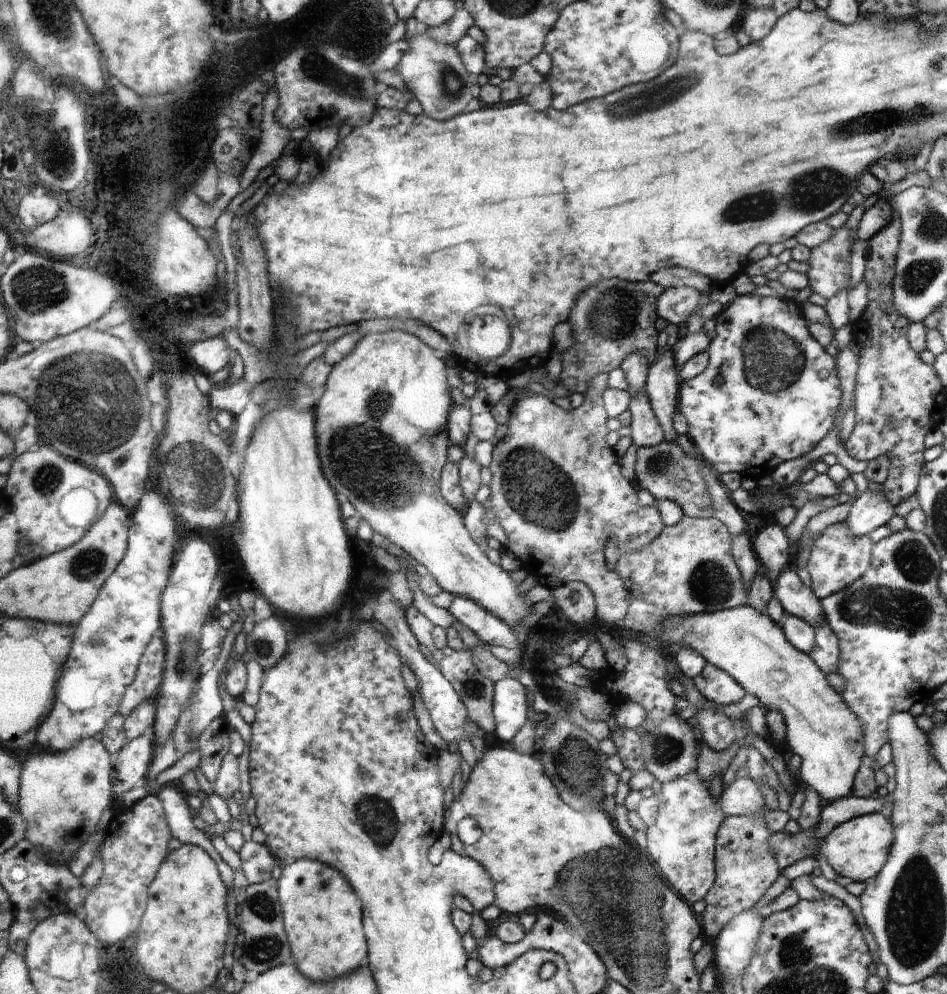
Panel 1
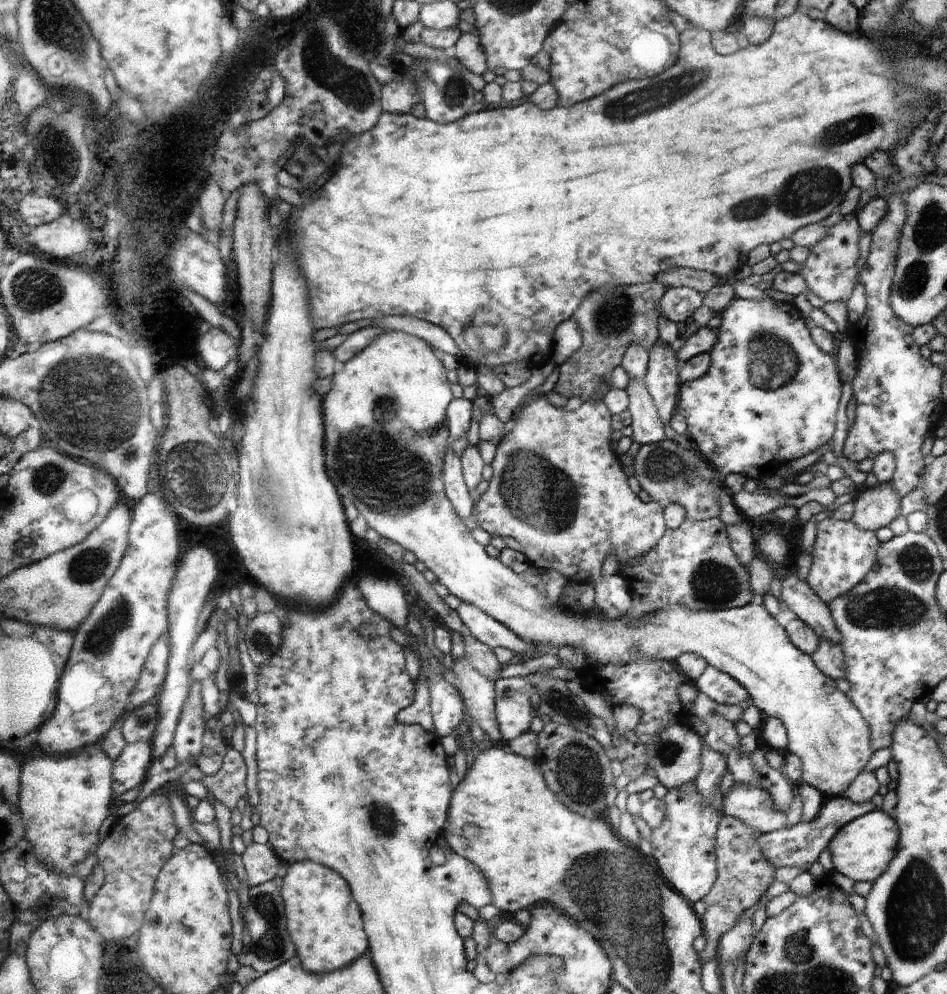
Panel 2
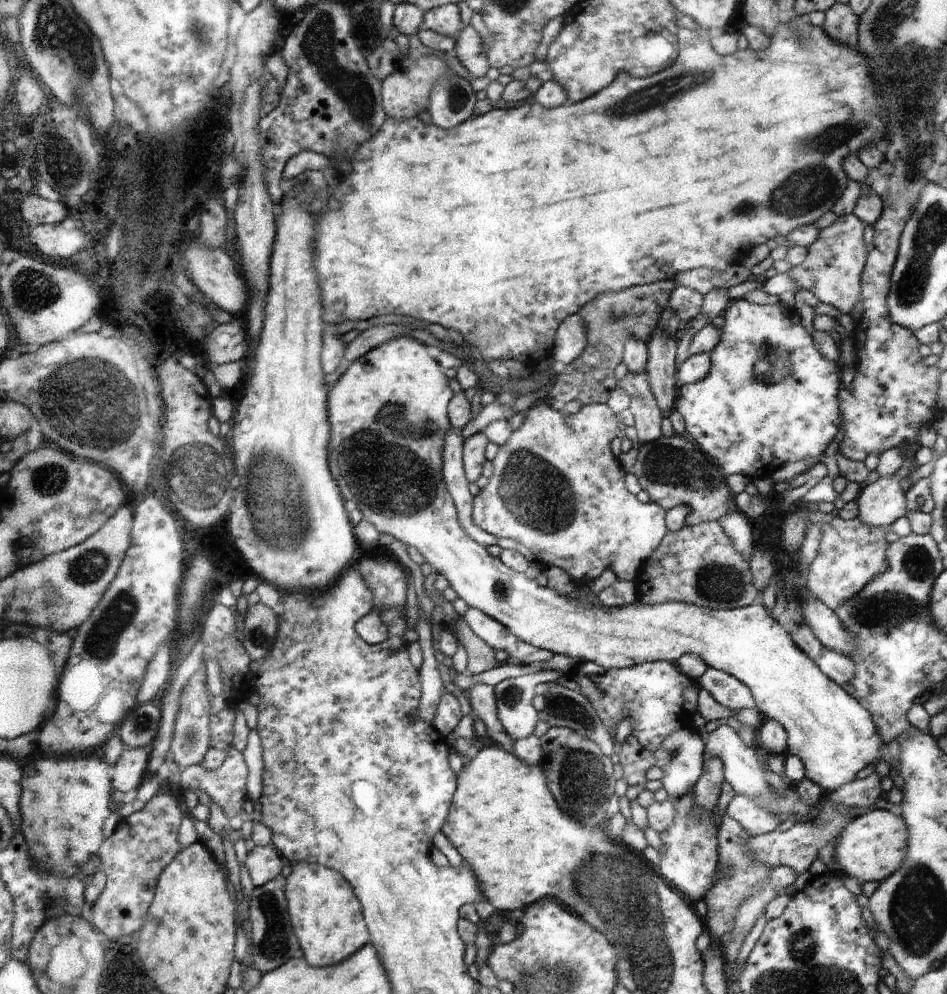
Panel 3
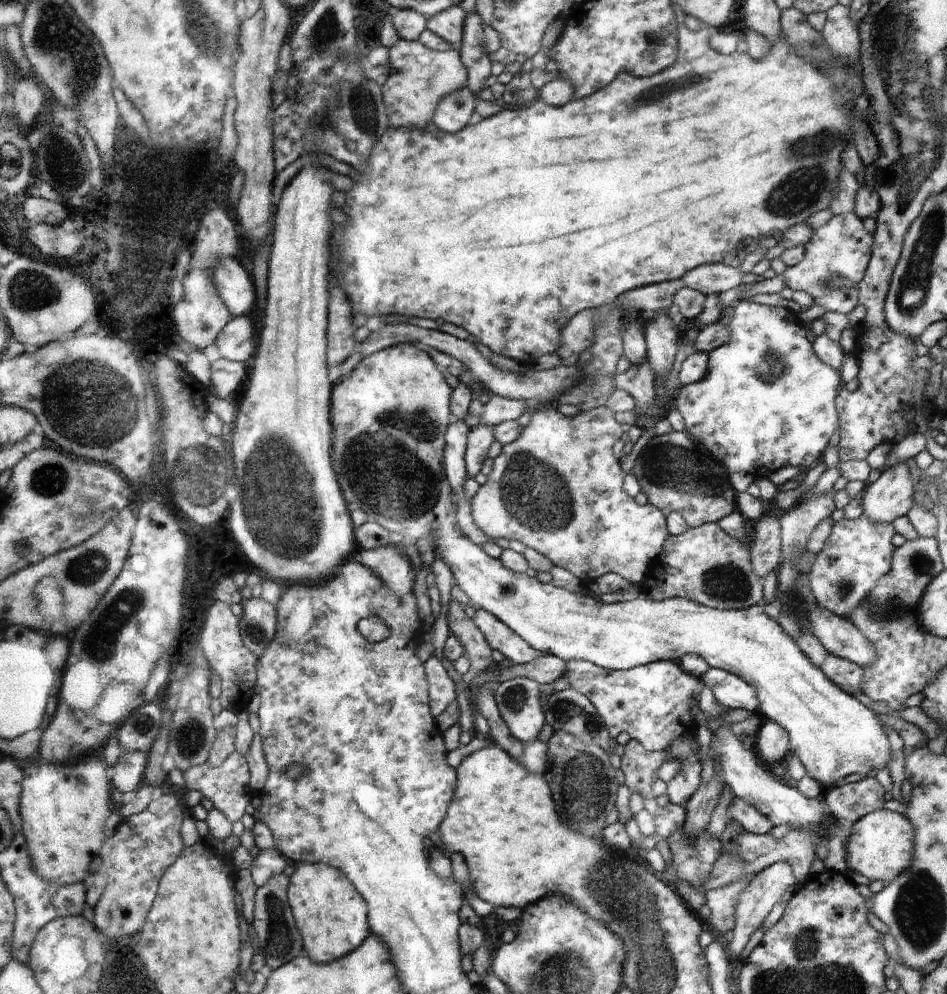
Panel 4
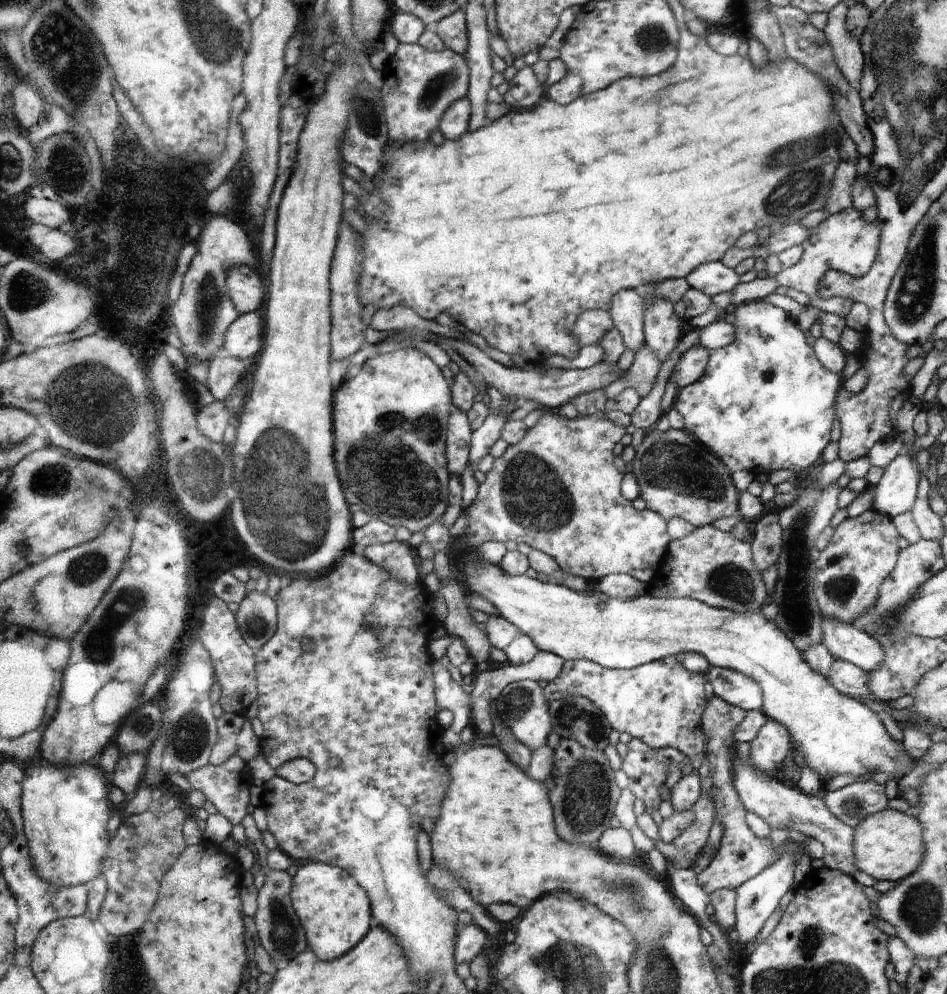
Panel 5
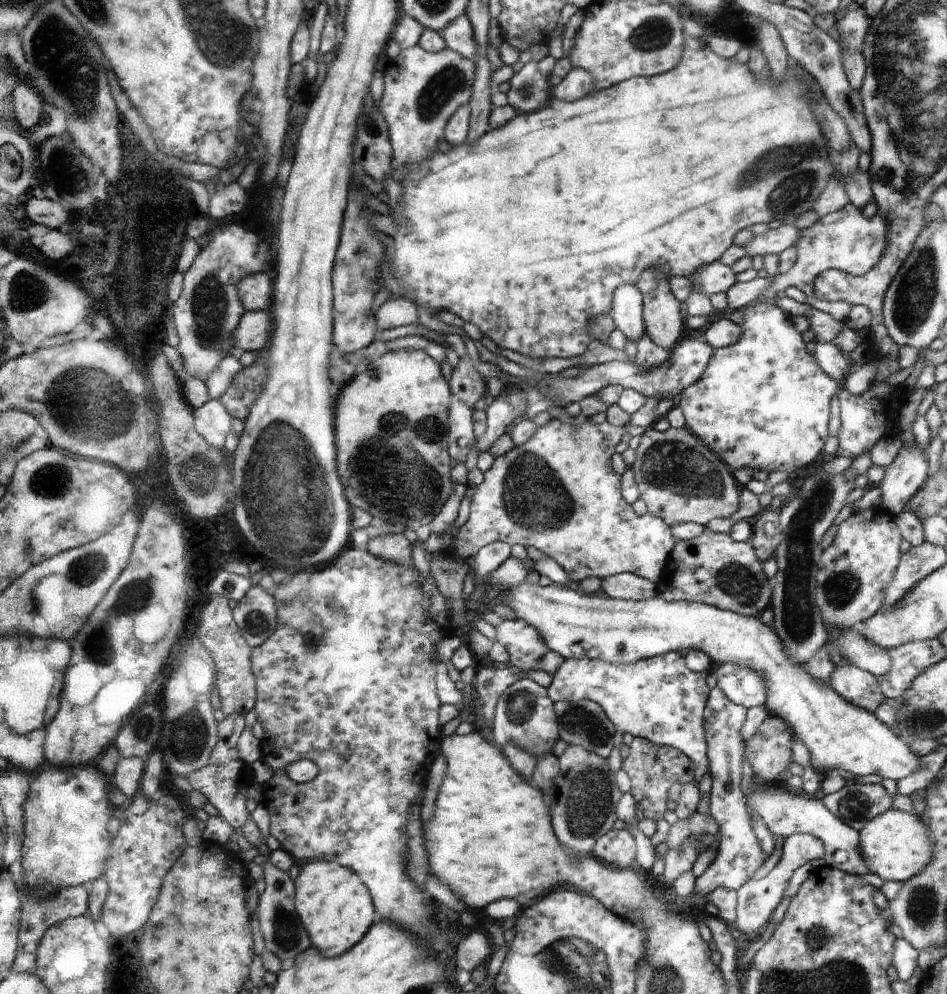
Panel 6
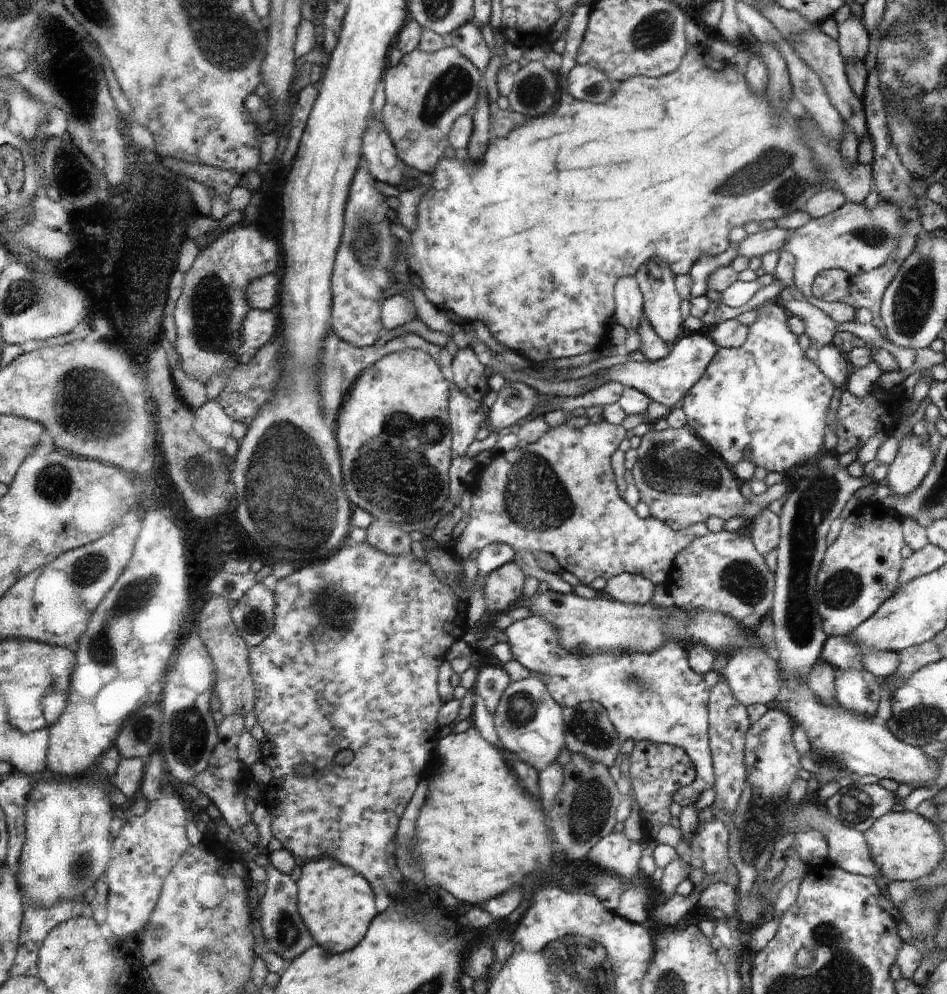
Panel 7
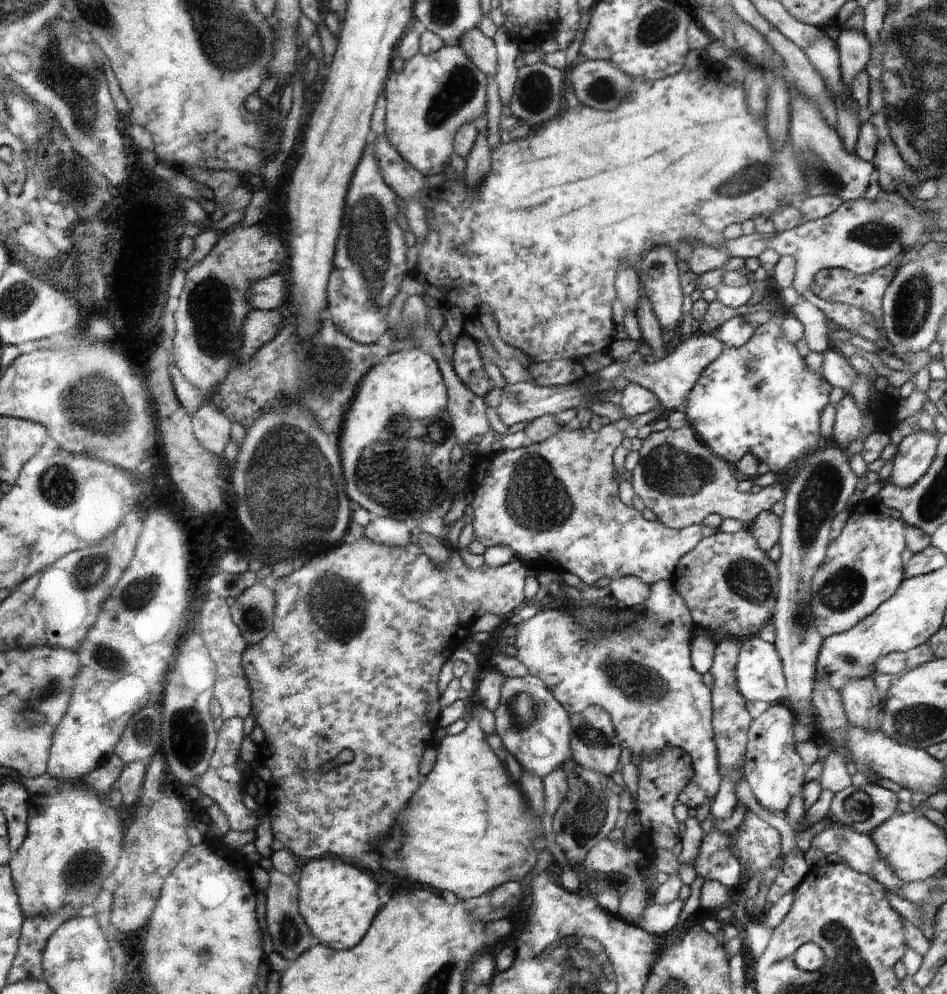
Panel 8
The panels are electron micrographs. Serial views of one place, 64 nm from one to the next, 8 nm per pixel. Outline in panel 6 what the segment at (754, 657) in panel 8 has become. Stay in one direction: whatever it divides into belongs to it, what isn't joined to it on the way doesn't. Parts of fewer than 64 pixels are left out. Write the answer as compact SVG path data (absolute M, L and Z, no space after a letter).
M728 662L714 665L710 673L716 678L716 686L726 694L730 702L746 709L767 703L768 680L764 680L762 670Z

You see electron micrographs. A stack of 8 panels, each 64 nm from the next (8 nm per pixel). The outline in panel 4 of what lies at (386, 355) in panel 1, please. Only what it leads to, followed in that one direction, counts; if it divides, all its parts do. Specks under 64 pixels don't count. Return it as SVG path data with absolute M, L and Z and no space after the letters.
M398 344L364 355L351 371L348 379L336 385L336 396L332 396L332 420L336 420L332 464L336 464L336 472L340 472L340 484L344 484L348 504L356 504L364 510L368 520L388 528L388 532L404 534L407 542L430 536L434 542L434 558L446 562L454 584L472 604L494 614L532 648L565 661L590 661L600 668L619 671L664 659L679 660L692 653L704 658L712 668L740 676L756 688L763 719L776 722L788 732L789 752L800 759L806 772L814 776L825 791L827 786L834 786L852 772L867 776L872 770L868 764L884 764L884 768L888 768L888 736L876 716L868 710L867 703L859 696L844 692L821 669L812 666L782 626L766 615L762 604L743 609L716 609L686 598L654 600L643 593L630 601L603 603L599 596L587 592L572 593L551 583L541 583L536 577L506 568L499 558L492 558L456 524L457 509L450 484L444 476L443 459L445 434L448 424L454 422L450 414L452 388L446 384L436 363L414 344Z

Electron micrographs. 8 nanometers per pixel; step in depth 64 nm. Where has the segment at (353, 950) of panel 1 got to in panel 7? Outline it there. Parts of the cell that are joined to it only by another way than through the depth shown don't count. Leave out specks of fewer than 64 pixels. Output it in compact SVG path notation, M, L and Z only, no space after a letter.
M320 858L303 862L301 865L300 878L296 884L300 894L299 914L304 918L304 924L312 928L316 944L328 948L328 952L340 954L352 950L364 938L372 918L378 914L370 884L352 868L346 868L336 860Z

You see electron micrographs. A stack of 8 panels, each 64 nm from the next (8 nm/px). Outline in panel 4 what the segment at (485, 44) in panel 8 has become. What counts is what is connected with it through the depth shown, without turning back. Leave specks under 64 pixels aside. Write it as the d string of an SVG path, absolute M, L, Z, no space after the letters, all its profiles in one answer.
M458 6L432 16L426 23L426 29L446 40L456 51L461 49L465 26L466 13Z

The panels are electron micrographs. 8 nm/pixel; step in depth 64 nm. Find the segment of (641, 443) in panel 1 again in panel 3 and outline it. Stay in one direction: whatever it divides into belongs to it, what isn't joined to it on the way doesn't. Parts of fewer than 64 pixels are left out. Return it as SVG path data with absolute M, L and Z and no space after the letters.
M646 370L644 372L629 371L618 386L630 396L629 409L634 415L637 440L643 443L658 440L662 436L660 423L664 414L658 408L656 398L652 394L652 386Z

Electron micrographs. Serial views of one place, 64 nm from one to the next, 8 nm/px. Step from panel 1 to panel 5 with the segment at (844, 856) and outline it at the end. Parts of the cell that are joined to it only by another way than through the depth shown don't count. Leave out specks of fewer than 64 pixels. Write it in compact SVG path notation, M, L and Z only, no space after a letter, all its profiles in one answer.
M886 808L868 816L853 830L856 868L878 881L900 882L916 872L924 860L923 829L913 812Z

